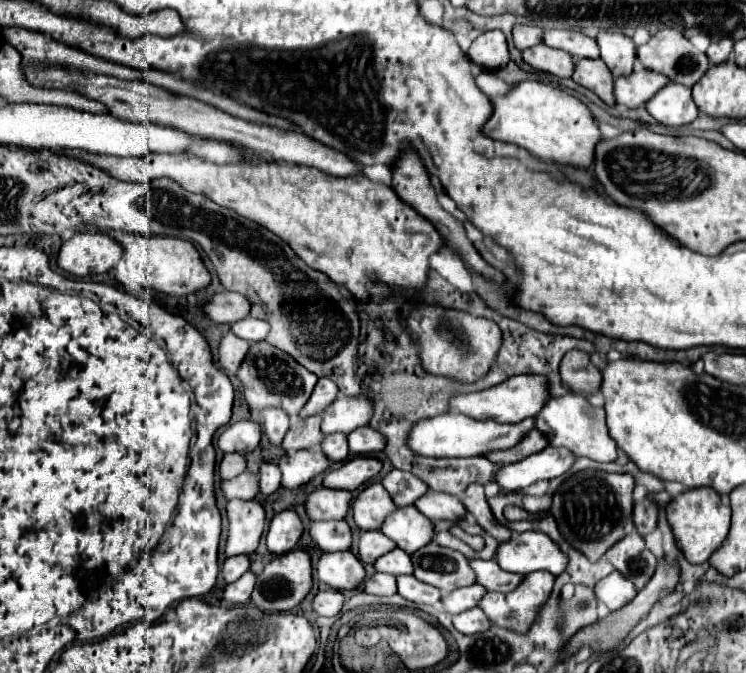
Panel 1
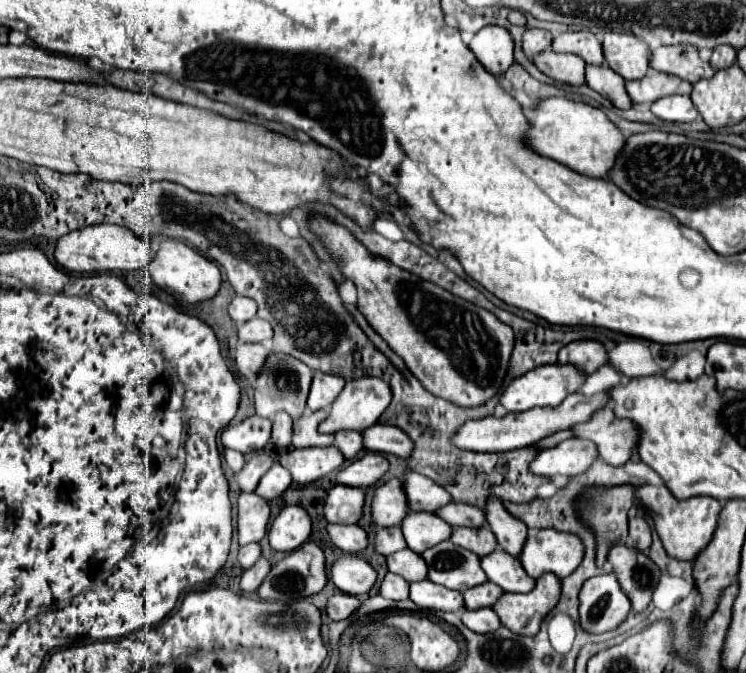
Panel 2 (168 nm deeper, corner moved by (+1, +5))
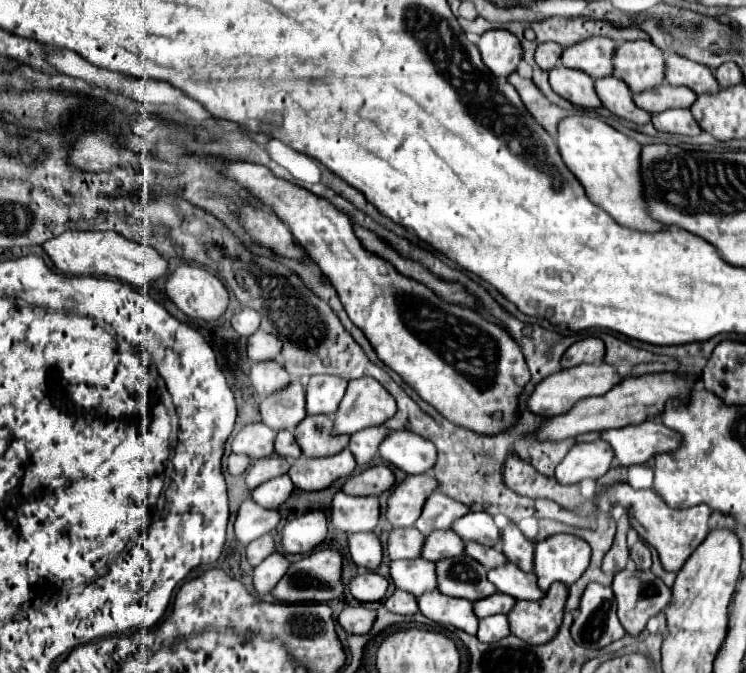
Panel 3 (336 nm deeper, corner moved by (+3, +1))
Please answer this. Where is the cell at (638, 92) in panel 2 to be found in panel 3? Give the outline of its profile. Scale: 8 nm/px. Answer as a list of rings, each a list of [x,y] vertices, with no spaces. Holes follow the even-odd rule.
[[[667,82],[645,90],[643,94],[633,94],[633,102],[651,114],[667,108],[689,108],[695,98],[697,94],[693,90],[685,86],[671,86]]]

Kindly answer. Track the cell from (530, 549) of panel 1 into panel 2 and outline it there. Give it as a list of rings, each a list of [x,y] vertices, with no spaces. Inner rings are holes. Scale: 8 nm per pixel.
[[[535,530],[529,534],[519,556],[531,578],[553,572],[559,578],[569,576],[583,560],[585,546],[577,534],[559,530]]]

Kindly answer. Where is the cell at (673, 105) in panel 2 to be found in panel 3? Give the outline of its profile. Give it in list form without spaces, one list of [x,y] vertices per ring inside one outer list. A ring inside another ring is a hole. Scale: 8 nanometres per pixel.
[[[671,108],[659,114],[651,114],[651,122],[661,132],[673,132],[673,134],[685,134],[685,136],[695,136],[701,132],[689,108],[687,110]]]

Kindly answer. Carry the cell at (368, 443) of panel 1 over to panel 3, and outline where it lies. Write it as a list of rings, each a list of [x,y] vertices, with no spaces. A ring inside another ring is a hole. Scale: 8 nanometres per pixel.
[[[391,430],[391,432],[389,432],[389,438],[379,444],[379,456],[381,456],[383,460],[387,460],[389,464],[397,466],[399,470],[407,472],[407,474],[423,474],[423,472],[431,470],[433,464],[435,464],[435,456],[437,456],[435,452],[437,452],[437,450],[435,450],[435,446],[433,446],[431,442],[423,440],[423,438],[417,436],[417,434],[411,434],[411,432],[407,432],[407,430],[401,430],[401,432]]]

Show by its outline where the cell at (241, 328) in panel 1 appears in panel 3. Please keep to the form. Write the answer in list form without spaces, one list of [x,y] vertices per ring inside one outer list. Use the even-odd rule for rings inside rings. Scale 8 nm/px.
[[[257,330],[247,338],[247,356],[253,362],[263,362],[263,360],[273,360],[281,352],[281,340],[275,338],[269,332]]]

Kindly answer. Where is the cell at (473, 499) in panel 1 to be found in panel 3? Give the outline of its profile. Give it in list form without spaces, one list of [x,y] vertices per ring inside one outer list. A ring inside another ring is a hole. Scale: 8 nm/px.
[[[509,522],[501,530],[501,550],[509,562],[517,564],[523,572],[533,570],[533,542],[523,536],[517,524]]]

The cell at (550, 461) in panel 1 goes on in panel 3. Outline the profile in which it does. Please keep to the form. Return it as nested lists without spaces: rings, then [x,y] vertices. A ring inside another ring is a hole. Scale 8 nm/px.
[[[603,440],[589,444],[575,444],[567,456],[555,466],[559,484],[577,484],[585,478],[601,478],[613,462],[613,450]]]

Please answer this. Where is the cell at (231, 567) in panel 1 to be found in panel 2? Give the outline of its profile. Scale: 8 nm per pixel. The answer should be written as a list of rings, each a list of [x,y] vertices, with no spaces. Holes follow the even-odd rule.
[[[255,542],[239,548],[239,564],[243,566],[243,570],[251,568],[259,560],[259,556],[261,556],[261,546]]]

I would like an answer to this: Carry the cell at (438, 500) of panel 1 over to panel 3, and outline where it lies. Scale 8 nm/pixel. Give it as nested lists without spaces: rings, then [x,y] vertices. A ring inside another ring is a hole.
[[[469,512],[455,520],[451,530],[457,532],[463,540],[483,542],[485,546],[495,546],[499,540],[499,528],[487,512]]]

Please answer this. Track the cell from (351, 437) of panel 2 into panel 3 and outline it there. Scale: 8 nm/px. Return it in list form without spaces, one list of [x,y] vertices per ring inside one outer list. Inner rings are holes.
[[[383,426],[365,428],[365,430],[359,430],[357,434],[351,436],[349,450],[355,456],[359,466],[365,466],[373,460],[373,456],[377,454],[377,448],[385,436],[387,436],[387,428],[383,428]]]

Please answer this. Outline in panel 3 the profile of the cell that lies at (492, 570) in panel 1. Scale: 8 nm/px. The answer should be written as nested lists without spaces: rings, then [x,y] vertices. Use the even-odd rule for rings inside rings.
[[[511,562],[489,570],[487,578],[495,584],[495,588],[499,592],[509,594],[517,600],[539,600],[539,598],[543,598],[543,592],[537,586],[535,574],[523,572]]]

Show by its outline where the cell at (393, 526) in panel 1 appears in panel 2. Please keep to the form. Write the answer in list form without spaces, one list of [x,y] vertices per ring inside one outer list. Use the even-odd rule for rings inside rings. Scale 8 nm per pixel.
[[[409,512],[401,528],[407,546],[417,554],[425,552],[427,548],[433,548],[443,540],[449,540],[453,532],[453,528],[447,522],[443,522],[439,516],[425,512]]]

